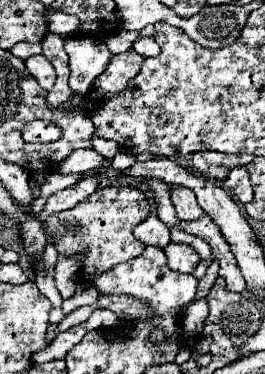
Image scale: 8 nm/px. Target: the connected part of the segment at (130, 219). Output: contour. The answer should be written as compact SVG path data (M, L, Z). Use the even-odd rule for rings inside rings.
M134 187L96 189L86 201L78 203L74 209L56 213L56 219L62 225L62 233L54 235L54 247L58 247L60 255L78 255L78 251L86 251L86 259L82 259L82 271L78 271L78 279L90 281L94 279L94 275L110 271L112 265L134 259L144 251L144 245L134 239L132 229L148 215L150 205L142 191Z

